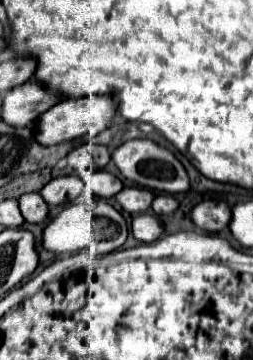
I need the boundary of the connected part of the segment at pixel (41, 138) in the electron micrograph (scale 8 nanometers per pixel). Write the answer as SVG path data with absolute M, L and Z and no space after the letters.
M87 95L87 97L79 97L79 99L59 101L57 105L47 109L39 117L39 121L35 125L35 129L37 129L35 139L39 141L39 145L57 145L57 143L63 143L63 141L71 141L79 135L95 137L109 125L109 121L115 117L115 113L117 113L115 101L107 95Z

